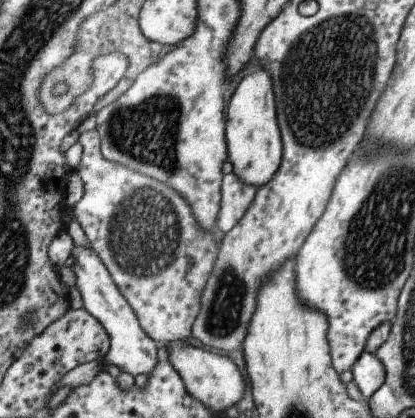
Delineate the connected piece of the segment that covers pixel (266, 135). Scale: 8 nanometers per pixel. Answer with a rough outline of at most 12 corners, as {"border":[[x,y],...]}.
{"border":[[271,74],[231,96],[233,172],[259,190],[284,162]]}

